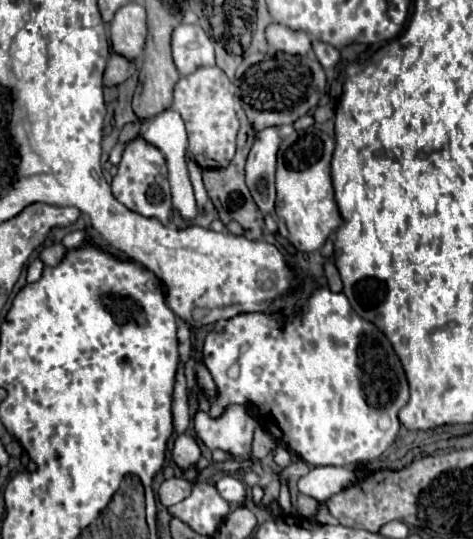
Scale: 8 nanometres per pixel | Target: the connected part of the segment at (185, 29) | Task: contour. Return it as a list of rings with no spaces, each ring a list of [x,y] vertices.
[[[179,24],[171,36],[173,62],[181,74],[203,66],[215,66],[213,44],[199,24]]]

